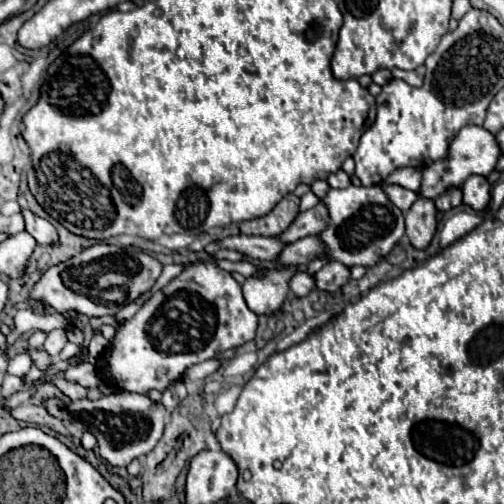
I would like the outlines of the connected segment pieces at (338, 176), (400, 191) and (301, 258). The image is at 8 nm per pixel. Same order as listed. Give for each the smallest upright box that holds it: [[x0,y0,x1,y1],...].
[[328,169,350,189],[380,183,418,211],[278,237,326,265]]

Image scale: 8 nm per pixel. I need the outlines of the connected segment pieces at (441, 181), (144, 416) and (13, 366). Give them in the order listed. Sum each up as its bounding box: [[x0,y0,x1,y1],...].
[[420,125,500,199],[52,391,166,467],[8,353,32,377]]

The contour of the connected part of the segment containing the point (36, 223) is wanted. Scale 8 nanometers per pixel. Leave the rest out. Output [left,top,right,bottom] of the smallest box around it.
[22,211,58,245]

